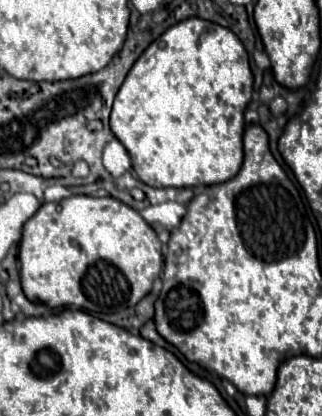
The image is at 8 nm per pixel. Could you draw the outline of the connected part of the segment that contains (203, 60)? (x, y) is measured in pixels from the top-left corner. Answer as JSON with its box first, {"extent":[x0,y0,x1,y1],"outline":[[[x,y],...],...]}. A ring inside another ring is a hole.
{"extent":[111,18,253,186],"outline":[[[187,18],[161,34],[129,70],[111,112],[111,130],[127,148],[135,174],[149,186],[199,186],[221,184],[237,174],[243,162],[243,112],[253,94],[249,56],[241,40],[219,24]]]}

